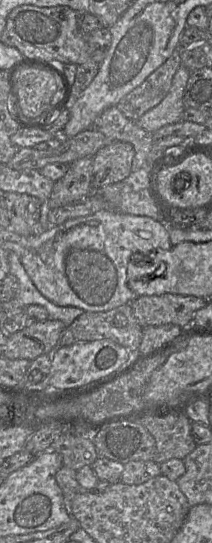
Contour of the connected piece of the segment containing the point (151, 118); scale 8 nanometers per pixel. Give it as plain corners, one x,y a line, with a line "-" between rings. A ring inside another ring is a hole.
181,65
173,77
172,85
167,95
158,105
137,119
137,125
153,133
163,126
181,121
185,110
183,95
189,75
190,71

